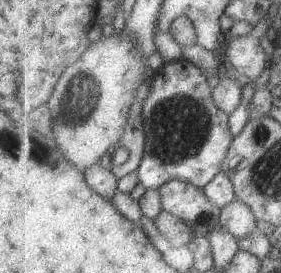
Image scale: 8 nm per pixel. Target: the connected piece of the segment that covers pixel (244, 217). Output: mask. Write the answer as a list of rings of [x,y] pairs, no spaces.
[[[237,198],[222,208],[222,224],[225,225],[239,240],[259,232],[259,218],[255,211]]]

